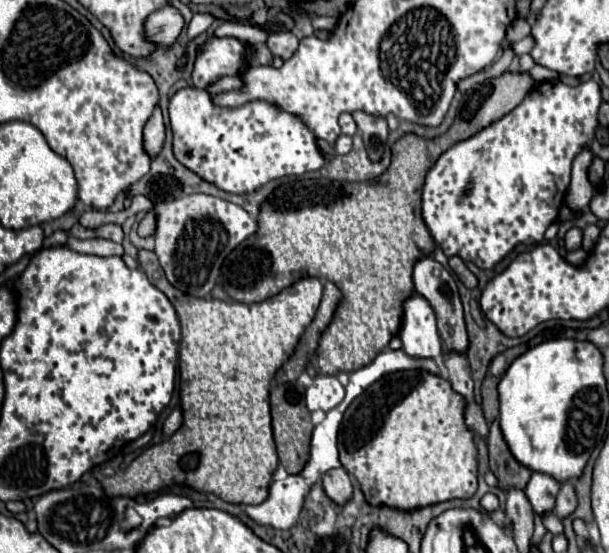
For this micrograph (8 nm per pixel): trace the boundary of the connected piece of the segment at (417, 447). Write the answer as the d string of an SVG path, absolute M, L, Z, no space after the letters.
M403 371L403 373L391 373L387 377L381 377L375 385L371 385L371 389L367 389L367 393L359 395L347 409L347 413L343 415L343 423L341 423L341 431L339 431L339 459L341 459L341 465L347 473L351 473L357 483L361 485L363 489L363 495L365 495L365 501L371 503L371 505L381 505L381 503L387 503L389 507L393 509L399 509L399 511L417 511L421 507L429 507L429 505L435 505L435 503L441 503L441 501L451 501L451 499L471 499L477 491L477 449L473 445L473 433L465 427L465 421L463 421L463 397L459 397L449 381L437 377L437 375L431 375L431 373L423 373L423 371Z

